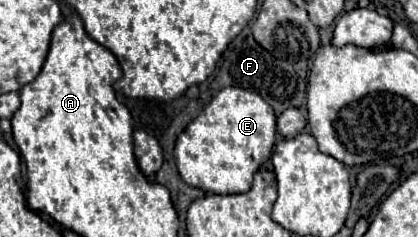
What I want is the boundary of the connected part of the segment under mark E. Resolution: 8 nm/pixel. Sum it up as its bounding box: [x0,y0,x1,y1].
[175,86,273,194]

